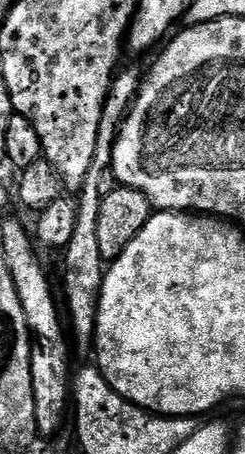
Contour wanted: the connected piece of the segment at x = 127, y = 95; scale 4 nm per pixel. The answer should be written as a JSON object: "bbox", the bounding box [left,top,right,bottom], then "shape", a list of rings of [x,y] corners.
{"bbox":[62,68,143,355],"shape":[[[134,68],[128,69],[127,72],[119,71],[115,75],[110,92],[106,95],[104,110],[100,118],[96,154],[92,158],[92,166],[76,196],[78,217],[76,218],[76,230],[72,230],[72,242],[68,242],[68,246],[64,250],[66,285],[63,286],[62,292],[66,295],[66,310],[64,306],[64,312],[66,316],[70,315],[68,328],[72,337],[72,346],[77,355],[93,351],[94,339],[98,330],[98,299],[102,296],[102,280],[106,277],[108,267],[107,261],[103,260],[100,254],[96,231],[96,218],[100,218],[100,202],[102,201],[99,191],[96,190],[98,177],[99,173],[111,168],[114,140],[118,137],[118,129],[122,127],[122,121],[126,119],[126,113],[130,111],[130,105],[134,103],[134,98],[138,95],[142,81],[143,77],[140,72],[138,76],[138,72]]]}

